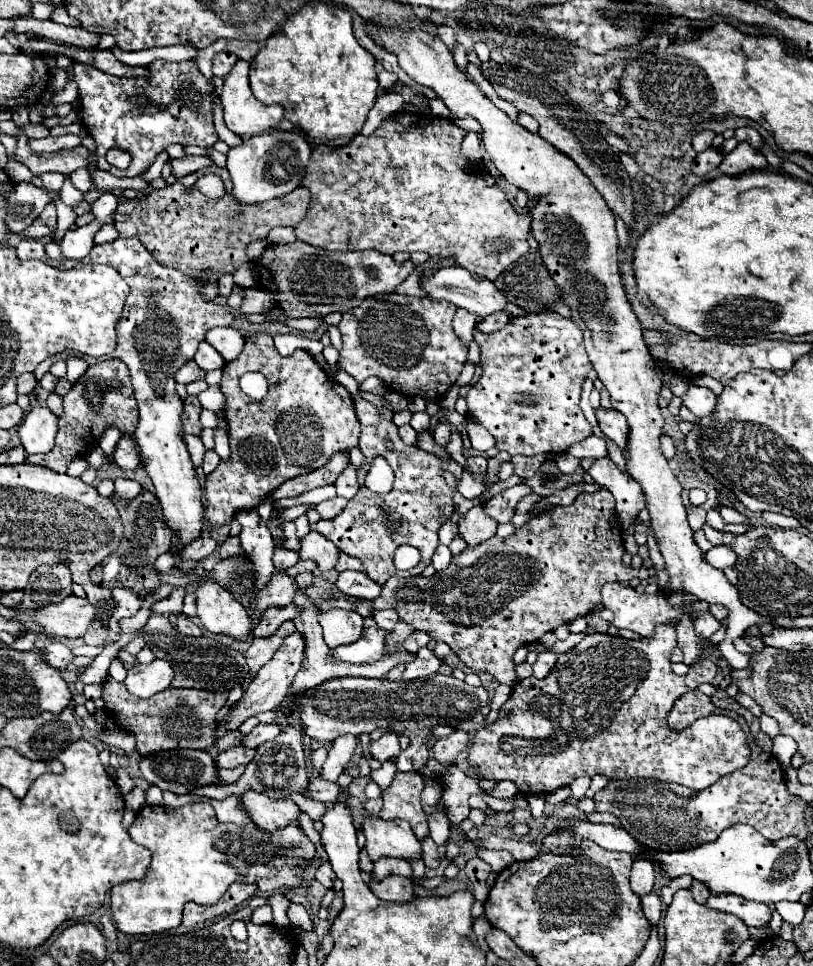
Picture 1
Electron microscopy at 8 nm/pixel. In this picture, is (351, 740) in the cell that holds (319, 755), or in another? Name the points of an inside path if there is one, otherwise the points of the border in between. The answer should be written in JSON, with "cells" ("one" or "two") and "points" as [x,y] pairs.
{"cells":"two","points":[[319,775],[321,769],[323,768],[323,765],[325,764],[325,761],[327,760],[329,751],[331,750],[332,742]]}

